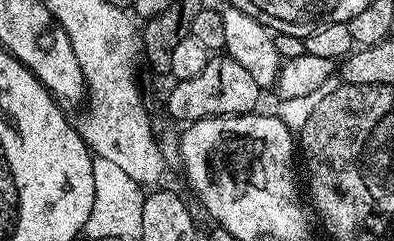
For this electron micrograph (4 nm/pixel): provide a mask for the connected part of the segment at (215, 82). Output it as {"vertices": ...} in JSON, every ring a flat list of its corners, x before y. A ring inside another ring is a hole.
{"vertices":[[227,56,211,57,200,76,192,76,192,80,183,82,175,81,173,85,166,98,166,110,181,124,227,114,249,114,259,109,258,97,264,94,263,87,252,80,252,75]]}

